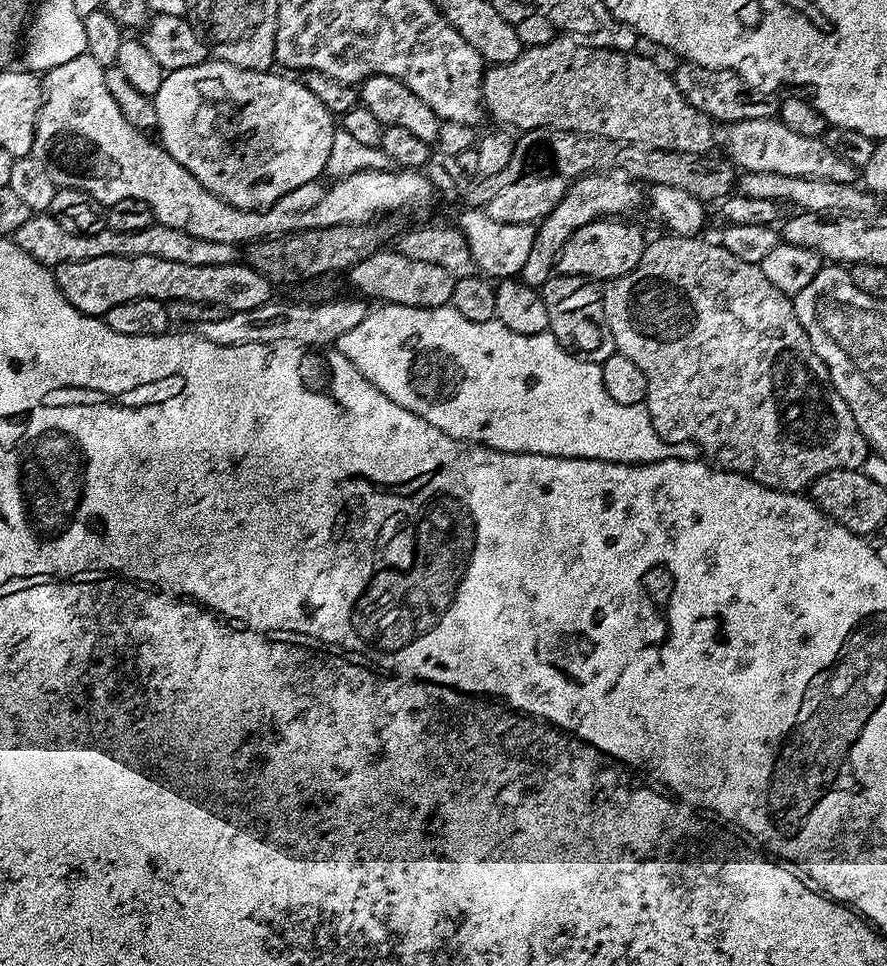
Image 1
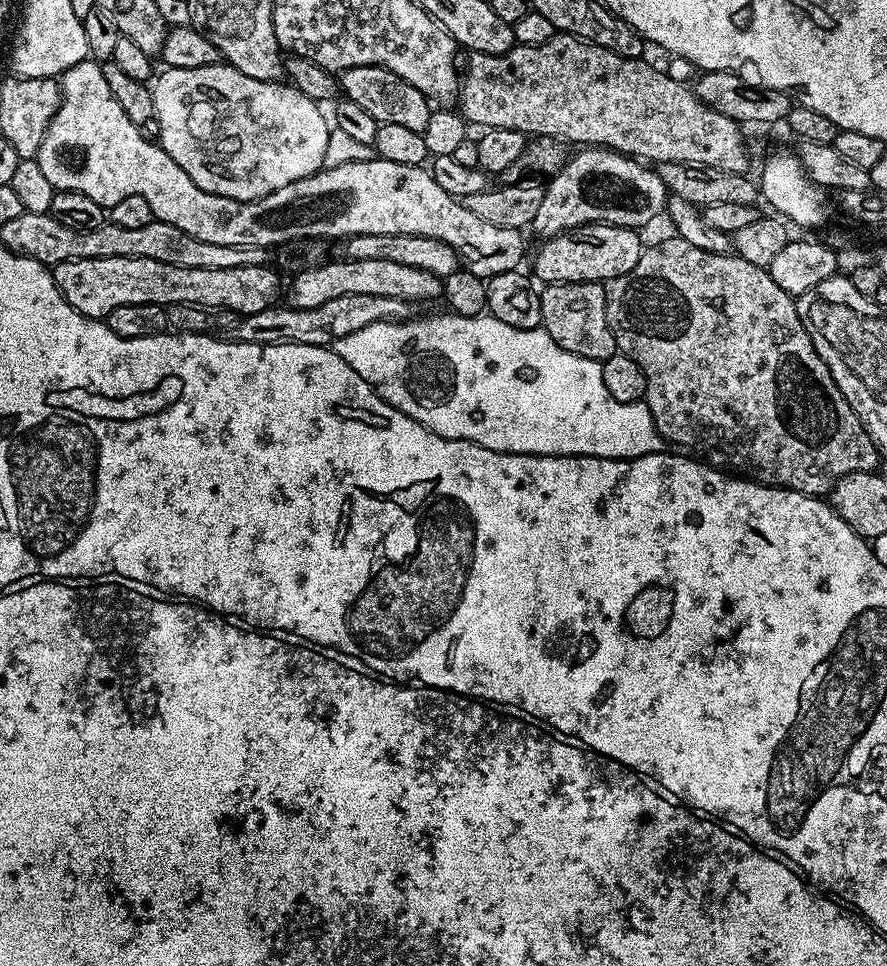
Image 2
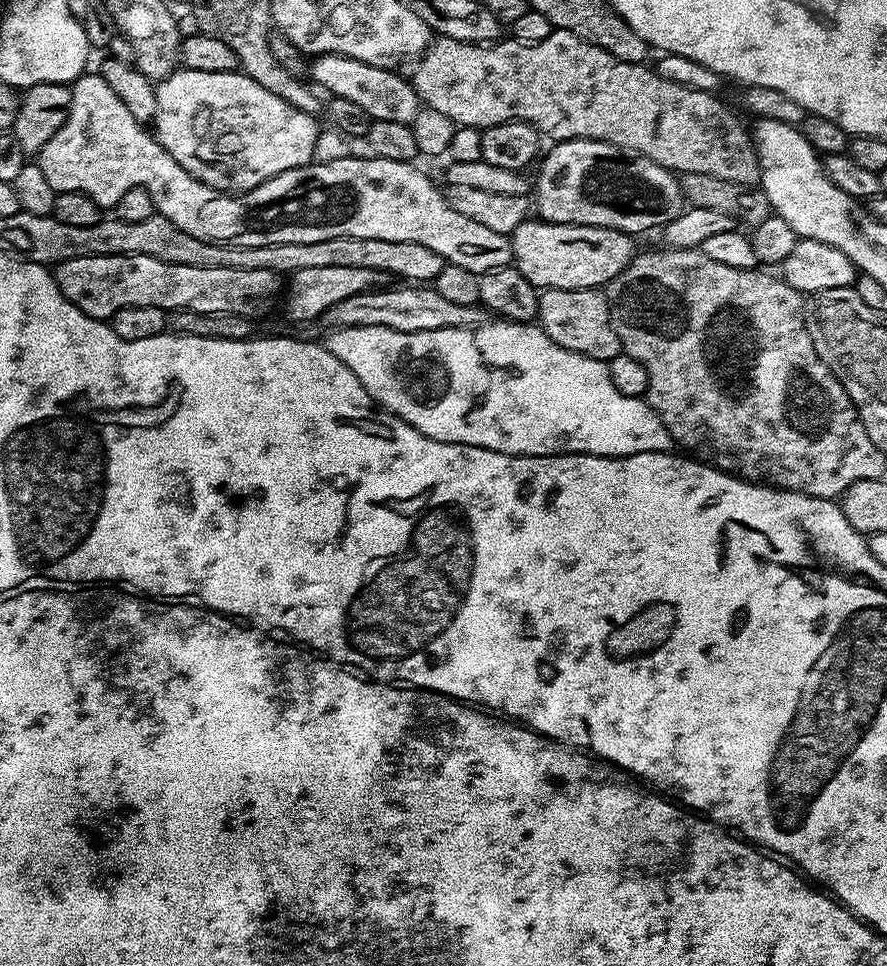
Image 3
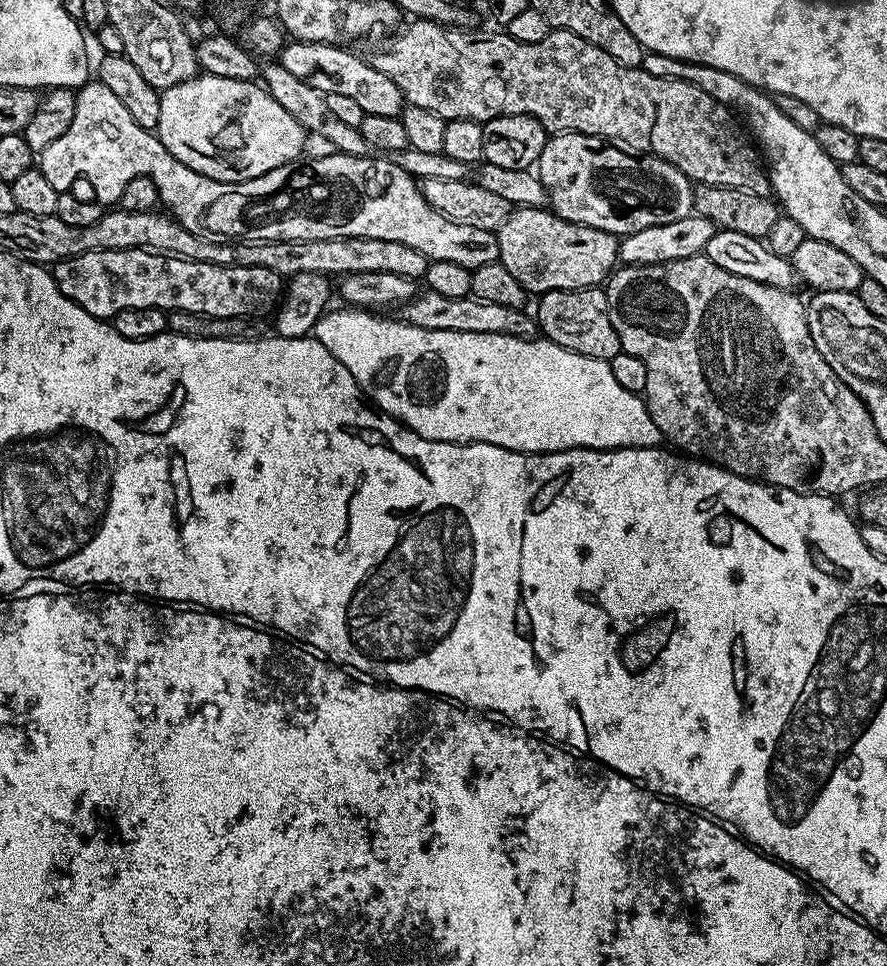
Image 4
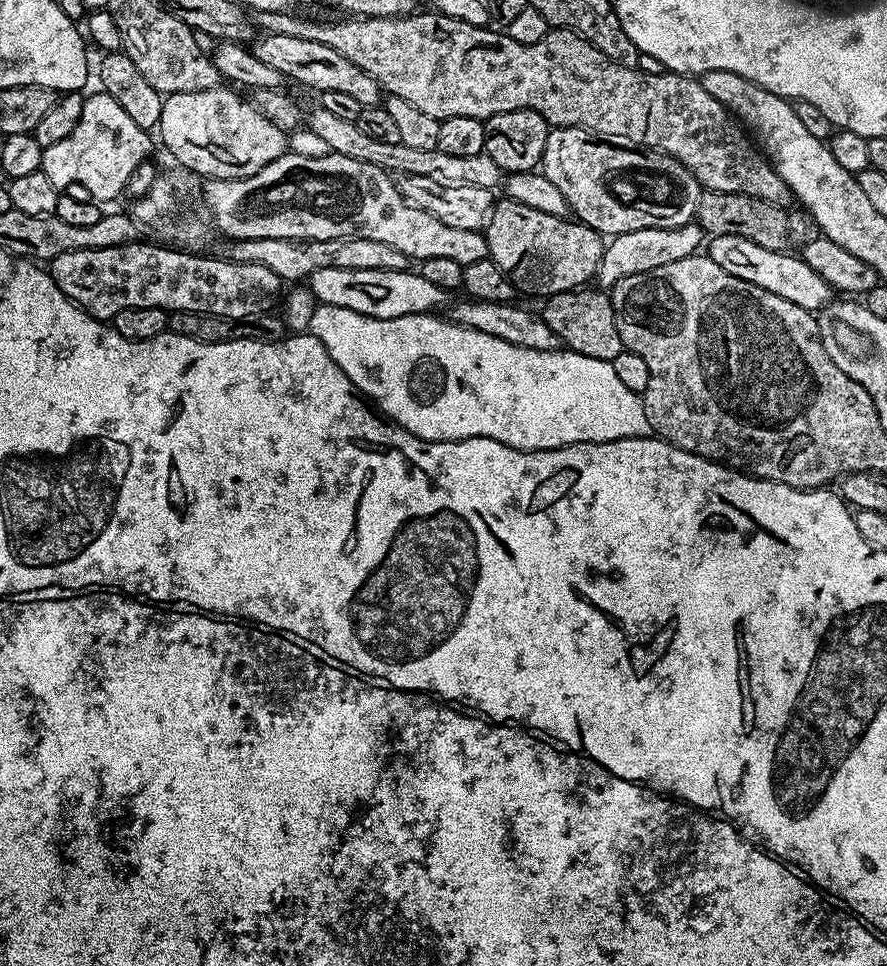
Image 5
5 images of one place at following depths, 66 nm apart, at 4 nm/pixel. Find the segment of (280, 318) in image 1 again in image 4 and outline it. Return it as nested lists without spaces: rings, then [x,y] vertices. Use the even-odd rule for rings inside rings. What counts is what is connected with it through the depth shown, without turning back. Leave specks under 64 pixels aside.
[[[427,290],[417,291],[412,299],[399,305],[398,316],[410,326],[422,326],[422,330],[458,330],[462,334],[510,334],[511,336],[535,337],[538,325],[524,308],[497,306],[494,302],[482,302],[475,296],[445,298]]]

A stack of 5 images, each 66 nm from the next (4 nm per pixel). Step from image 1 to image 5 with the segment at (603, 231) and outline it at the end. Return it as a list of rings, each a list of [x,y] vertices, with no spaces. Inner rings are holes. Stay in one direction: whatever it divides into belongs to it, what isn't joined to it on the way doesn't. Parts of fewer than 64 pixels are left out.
[[[507,198],[493,207],[488,227],[483,229],[491,260],[510,278],[521,293],[547,298],[559,292],[585,287],[602,262],[605,237],[572,218],[542,214]]]

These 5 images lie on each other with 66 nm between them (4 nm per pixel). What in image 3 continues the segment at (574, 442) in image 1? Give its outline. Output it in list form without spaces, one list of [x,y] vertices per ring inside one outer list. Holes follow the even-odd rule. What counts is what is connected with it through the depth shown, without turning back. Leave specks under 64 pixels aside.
[[[485,322],[477,328],[447,328],[446,330],[422,330],[418,334],[402,334],[402,330],[390,330],[386,326],[358,326],[357,328],[337,328],[327,333],[326,347],[334,358],[341,360],[350,370],[354,370],[354,378],[362,382],[362,386],[376,401],[379,407],[393,412],[410,426],[414,426],[424,436],[451,444],[469,444],[495,452],[505,452],[511,456],[558,456],[561,454],[583,454],[586,456],[629,456],[643,452],[672,452],[674,441],[668,428],[658,418],[658,414],[649,407],[647,399],[639,396],[627,396],[614,390],[614,382],[610,382],[608,365],[605,361],[586,358],[582,354],[574,354],[565,348],[559,348],[551,338],[535,323],[518,324],[515,322]]]

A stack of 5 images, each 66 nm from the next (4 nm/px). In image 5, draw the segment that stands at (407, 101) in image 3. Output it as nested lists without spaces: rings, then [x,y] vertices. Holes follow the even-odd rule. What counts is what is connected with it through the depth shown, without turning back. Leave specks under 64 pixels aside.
[[[269,32],[260,36],[251,45],[254,58],[260,59],[265,66],[278,70],[289,81],[297,80],[304,88],[313,88],[316,94],[322,92],[337,92],[350,94],[365,108],[375,108],[381,103],[382,89],[380,84],[364,70],[358,70],[354,62],[342,58],[338,50],[330,50],[330,46],[322,46],[322,42],[310,42],[310,38],[290,38],[290,34],[274,34]]]

